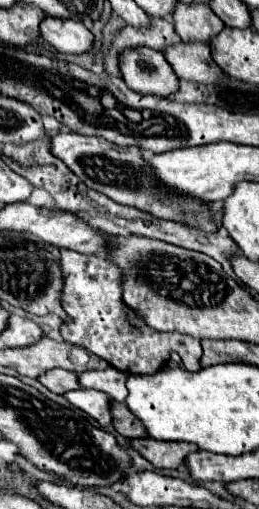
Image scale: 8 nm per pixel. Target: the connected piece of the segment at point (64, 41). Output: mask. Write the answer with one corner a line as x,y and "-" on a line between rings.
45,18
41,22
41,36
61,54
85,54
93,50
93,34
77,20

